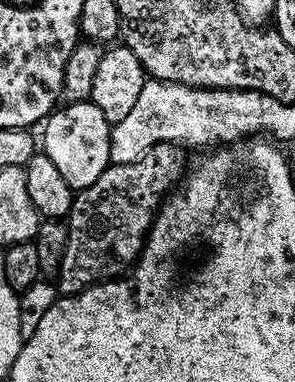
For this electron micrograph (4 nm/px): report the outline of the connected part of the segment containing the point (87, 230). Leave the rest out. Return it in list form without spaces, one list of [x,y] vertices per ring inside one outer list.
[[[163,142],[131,163],[111,162],[92,185],[75,194],[66,223],[68,245],[56,272],[59,296],[76,295],[85,287],[117,279],[134,266],[164,196],[187,170],[181,149],[177,142]]]

